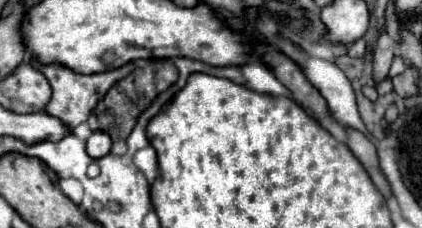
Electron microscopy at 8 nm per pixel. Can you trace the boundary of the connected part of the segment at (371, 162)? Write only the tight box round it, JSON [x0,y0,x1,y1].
[347,129,391,197]

